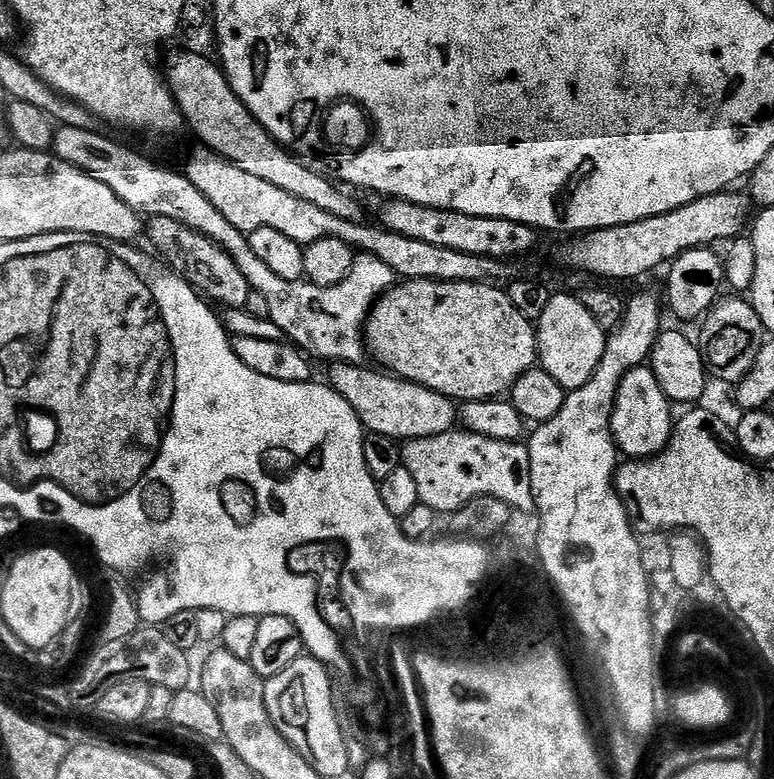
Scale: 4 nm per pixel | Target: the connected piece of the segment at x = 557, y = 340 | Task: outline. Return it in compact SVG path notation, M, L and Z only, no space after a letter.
M554 294L550 298L550 306L542 313L542 318L535 325L536 350L539 367L554 378L566 390L581 388L590 382L598 362L602 362L602 354L608 345L608 336L598 326L594 314L582 306L579 295L560 296Z

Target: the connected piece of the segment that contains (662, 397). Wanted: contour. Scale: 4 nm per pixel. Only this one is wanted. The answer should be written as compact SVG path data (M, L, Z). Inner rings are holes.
M641 366L630 370L618 388L616 405L612 411L612 434L616 438L619 451L636 462L644 462L659 456L668 447L674 427L673 405L662 390L658 378L651 367Z

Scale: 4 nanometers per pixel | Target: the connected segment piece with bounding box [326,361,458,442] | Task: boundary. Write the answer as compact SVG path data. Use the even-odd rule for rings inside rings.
M335 361L329 365L327 381L340 397L346 398L369 433L388 436L398 442L424 439L453 431L458 422L458 406L448 396L401 380L389 373L376 372L364 364Z

